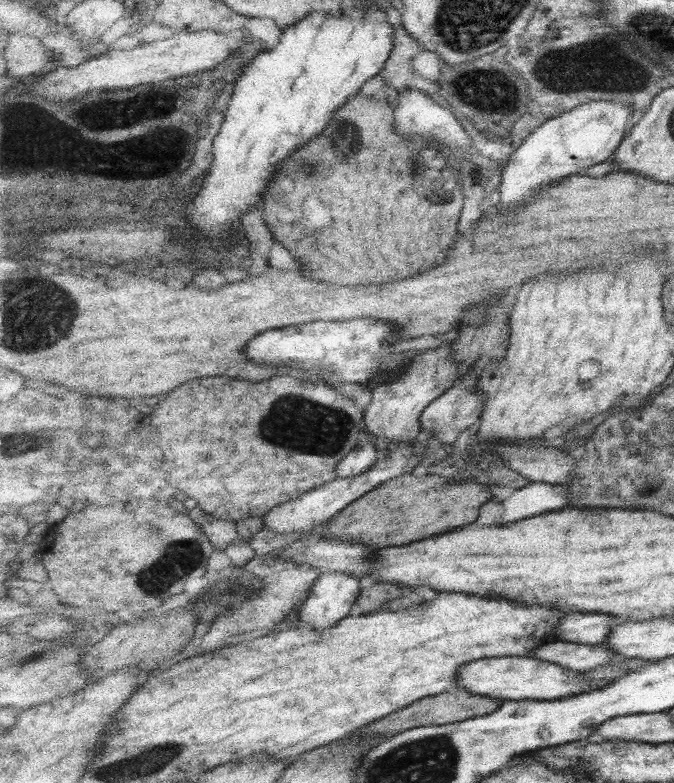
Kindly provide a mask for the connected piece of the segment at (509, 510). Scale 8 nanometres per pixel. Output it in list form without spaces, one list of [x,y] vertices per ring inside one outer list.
[[[530,481],[503,501],[505,512],[498,518],[497,524],[531,518],[543,512],[565,508],[567,504],[570,504],[570,490],[567,485]]]

